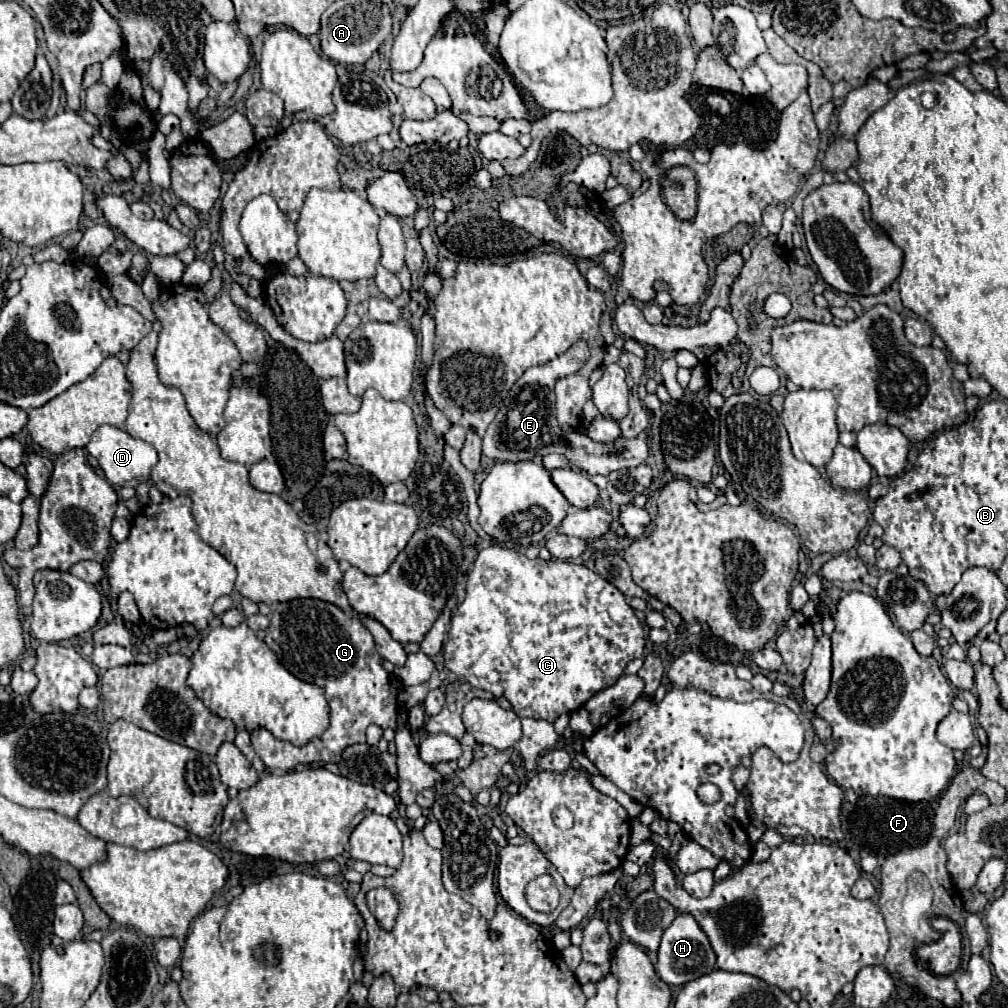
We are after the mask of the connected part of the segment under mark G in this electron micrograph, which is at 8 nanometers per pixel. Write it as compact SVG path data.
M313 598L277 602L273 604L271 626L267 628L265 642L291 674L295 674L299 680L321 686L331 708L329 728L319 738L311 740L301 748L273 738L267 730L251 732L251 744L255 748L255 754L263 760L267 768L287 772L293 770L297 764L309 764L317 760L337 762L343 748L365 742L365 730L369 724L395 728L396 686L401 686L401 683L393 673L383 670L373 634L357 616L343 612L331 602Z

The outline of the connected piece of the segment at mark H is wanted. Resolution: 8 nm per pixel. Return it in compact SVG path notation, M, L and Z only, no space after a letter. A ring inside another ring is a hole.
M677 914L673 924L663 932L661 946L659 946L659 960L657 960L657 974L663 982L681 986L689 980L695 980L703 974L715 970L715 954L705 932L699 928L691 914Z

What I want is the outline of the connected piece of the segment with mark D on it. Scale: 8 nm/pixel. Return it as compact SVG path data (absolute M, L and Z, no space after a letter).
M99 426L87 444L87 452L97 458L105 478L113 486L129 486L137 488L141 482L147 482L151 468L157 464L157 452L151 444L129 436L125 430L115 426Z

